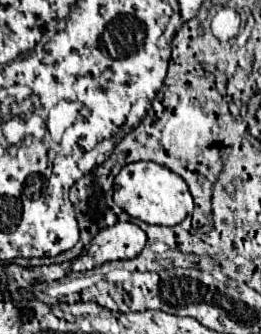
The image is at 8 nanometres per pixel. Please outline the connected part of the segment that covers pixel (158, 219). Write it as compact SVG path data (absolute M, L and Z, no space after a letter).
M136 161L122 167L122 171L114 179L114 203L130 217L136 217L144 223L168 227L178 225L194 207L186 181L168 167L152 161Z

